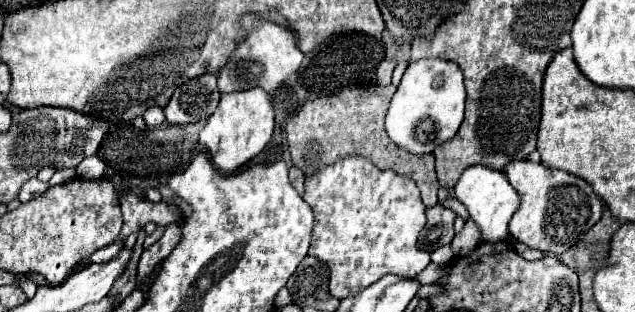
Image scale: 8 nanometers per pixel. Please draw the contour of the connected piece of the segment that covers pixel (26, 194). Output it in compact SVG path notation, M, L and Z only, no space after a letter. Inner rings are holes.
M32 178L32 180L28 180L28 182L22 184L22 188L18 192L18 198L20 198L20 202L28 202L28 198L36 198L44 190L48 190L48 184L40 182L38 178Z

